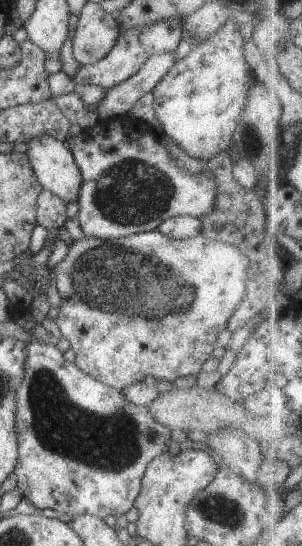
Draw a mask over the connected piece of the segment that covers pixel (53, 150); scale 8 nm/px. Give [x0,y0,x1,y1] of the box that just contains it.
[26,135,83,204]

